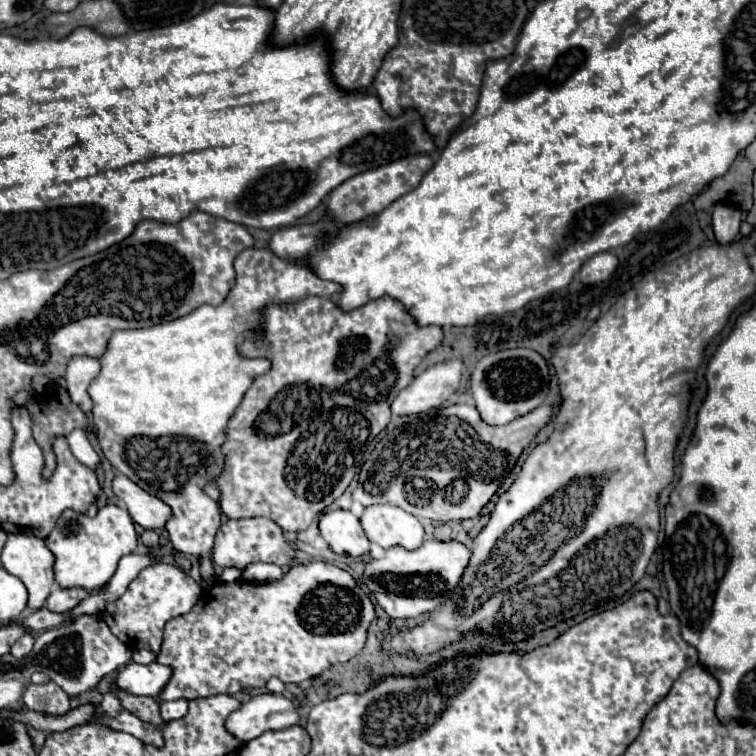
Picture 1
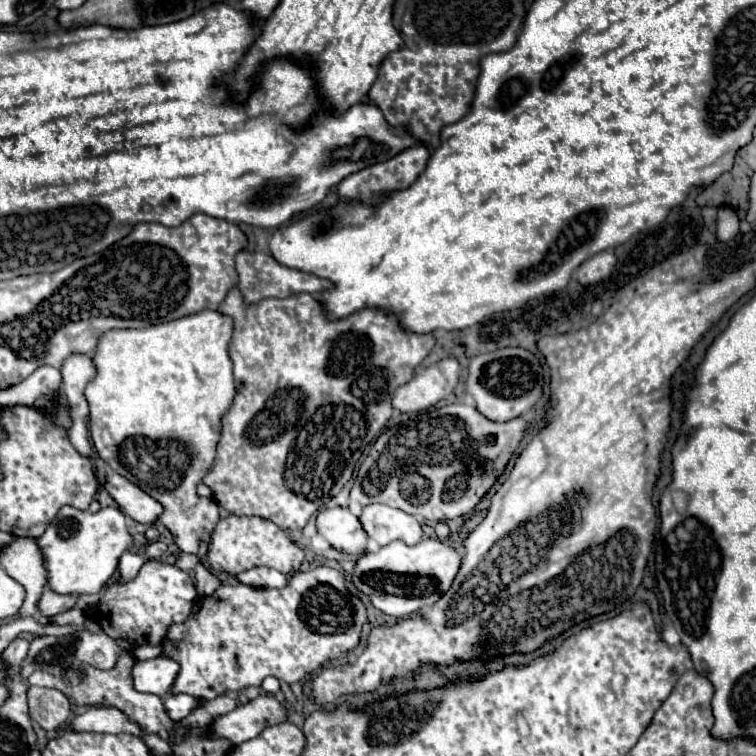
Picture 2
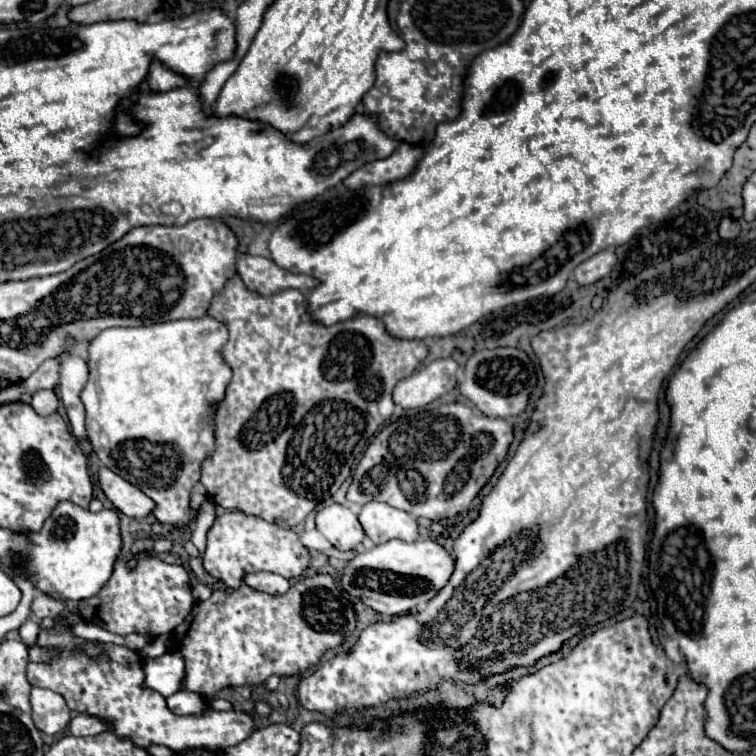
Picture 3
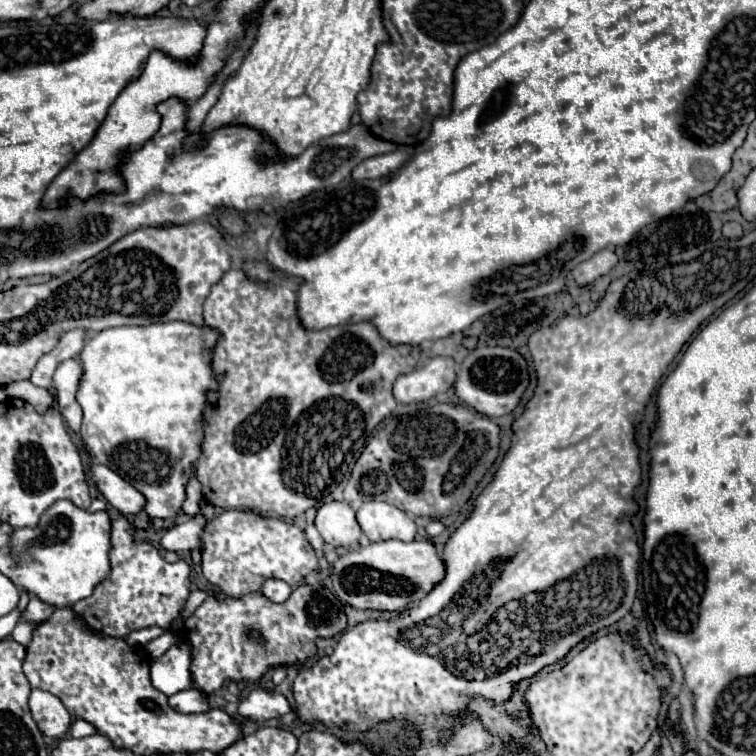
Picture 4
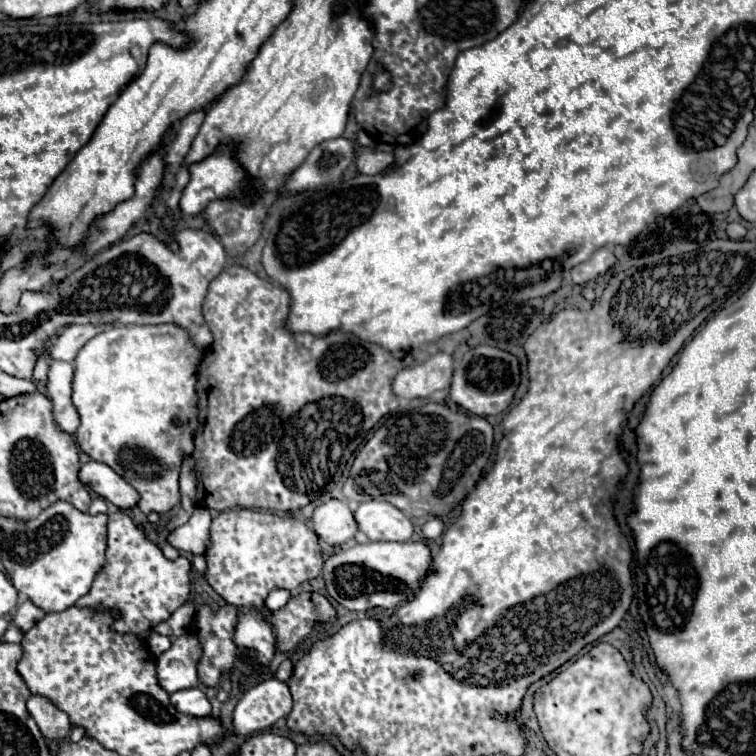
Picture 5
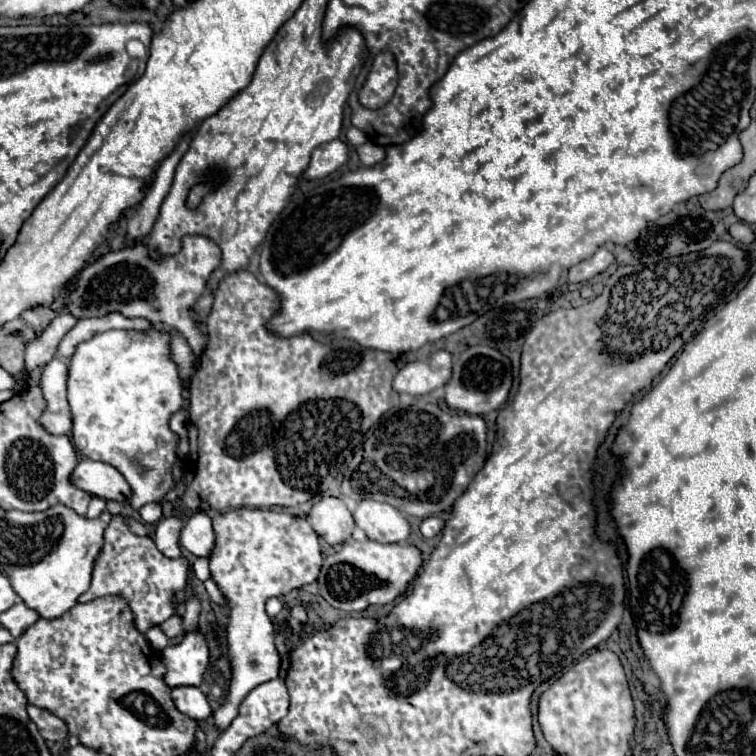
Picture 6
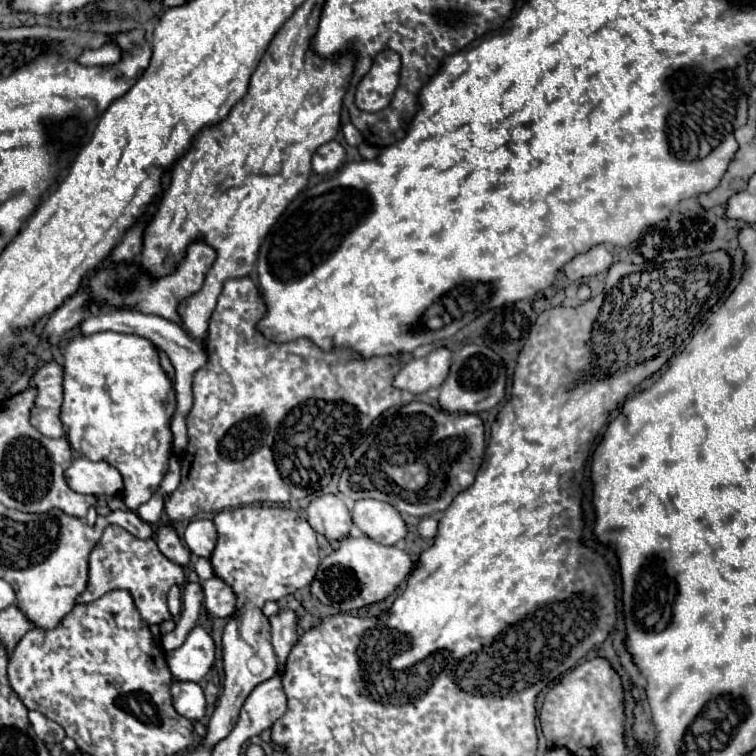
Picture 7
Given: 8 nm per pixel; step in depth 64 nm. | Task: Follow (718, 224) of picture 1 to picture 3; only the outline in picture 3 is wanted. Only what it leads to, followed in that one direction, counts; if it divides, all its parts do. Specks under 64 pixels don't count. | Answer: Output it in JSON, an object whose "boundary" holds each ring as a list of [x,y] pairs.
{"boundary":[[[722,218],[720,236],[738,236],[738,234],[740,234],[740,224],[732,218]]]}

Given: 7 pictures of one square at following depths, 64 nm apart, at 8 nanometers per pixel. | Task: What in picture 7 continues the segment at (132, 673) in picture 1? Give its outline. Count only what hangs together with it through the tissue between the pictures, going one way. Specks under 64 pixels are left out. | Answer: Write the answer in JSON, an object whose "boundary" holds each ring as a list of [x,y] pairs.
{"boundary":[[[194,626],[186,642],[166,658],[174,680],[200,682],[214,664],[214,640],[202,626]]]}

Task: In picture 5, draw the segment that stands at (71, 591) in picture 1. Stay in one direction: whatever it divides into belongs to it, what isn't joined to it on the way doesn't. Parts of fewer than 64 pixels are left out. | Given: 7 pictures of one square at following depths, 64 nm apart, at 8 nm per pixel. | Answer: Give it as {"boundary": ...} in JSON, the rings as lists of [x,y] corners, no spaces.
{"boundary":[[[20,600],[18,608],[14,614],[8,614],[8,620],[12,622],[12,626],[16,626],[20,632],[28,632],[40,618],[44,618],[46,612],[40,610],[38,606],[34,606],[30,600]]]}

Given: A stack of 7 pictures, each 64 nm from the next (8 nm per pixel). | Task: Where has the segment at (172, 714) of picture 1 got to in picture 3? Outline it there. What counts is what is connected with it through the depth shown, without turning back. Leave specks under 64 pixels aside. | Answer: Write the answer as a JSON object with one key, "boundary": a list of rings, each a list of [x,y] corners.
{"boundary":[[[178,690],[172,694],[168,700],[168,708],[178,714],[178,716],[190,716],[190,714],[202,714],[208,708],[208,702],[204,696],[188,692],[188,690]]]}

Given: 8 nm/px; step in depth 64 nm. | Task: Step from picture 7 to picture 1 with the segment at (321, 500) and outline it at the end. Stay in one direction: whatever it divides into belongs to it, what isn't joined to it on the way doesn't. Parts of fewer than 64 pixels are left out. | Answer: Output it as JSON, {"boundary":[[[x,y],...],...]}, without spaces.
{"boundary":[[[330,510],[320,514],[318,530],[340,556],[362,556],[370,550],[360,520],[350,510]]]}

